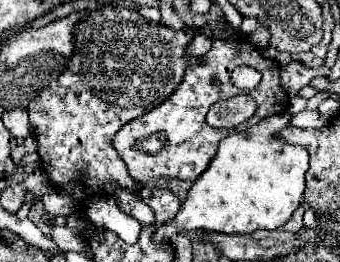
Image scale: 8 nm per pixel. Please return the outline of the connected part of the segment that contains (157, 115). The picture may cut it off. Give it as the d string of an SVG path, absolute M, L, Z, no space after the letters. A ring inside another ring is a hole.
M245 38L237 40L213 40L213 48L205 54L205 64L197 64L197 68L189 68L185 80L179 84L177 92L155 110L145 116L125 124L113 138L113 148L119 158L127 164L129 176L141 182L151 182L153 178L181 178L181 180L197 180L201 172L207 170L211 160L215 158L219 140L229 136L233 130L211 128L205 122L207 110L219 102L233 98L237 94L247 94L257 102L255 114L239 126L239 130L249 128L263 118L273 114L281 114L289 108L289 98L279 86L279 66L275 60L265 58L255 46L251 46ZM237 66L251 66L261 72L261 82L253 90L239 90L231 82L231 72Z

